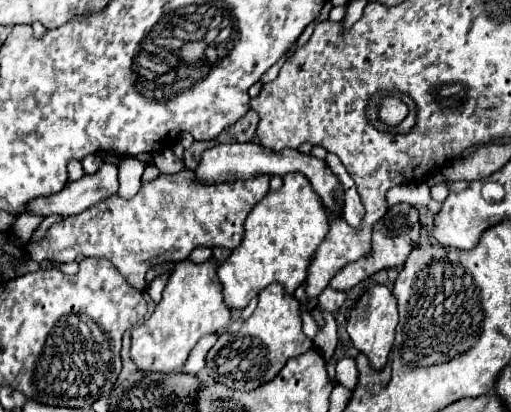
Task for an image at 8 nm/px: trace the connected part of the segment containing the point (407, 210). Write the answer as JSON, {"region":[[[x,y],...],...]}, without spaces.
{"region":[[[400,203],[400,205],[392,207],[392,209],[388,209],[386,215],[374,225],[370,253],[366,257],[358,259],[358,261],[354,261],[354,263],[348,263],[346,267],[342,267],[342,271],[338,271],[338,275],[334,275],[334,279],[330,281],[330,287],[338,289],[338,291],[348,291],[356,283],[360,283],[362,279],[370,277],[372,273],[376,273],[380,269],[404,265],[406,257],[410,255],[410,251],[416,247],[416,243],[420,239],[420,231],[422,231],[422,225],[418,221],[418,209],[416,207]]]}

